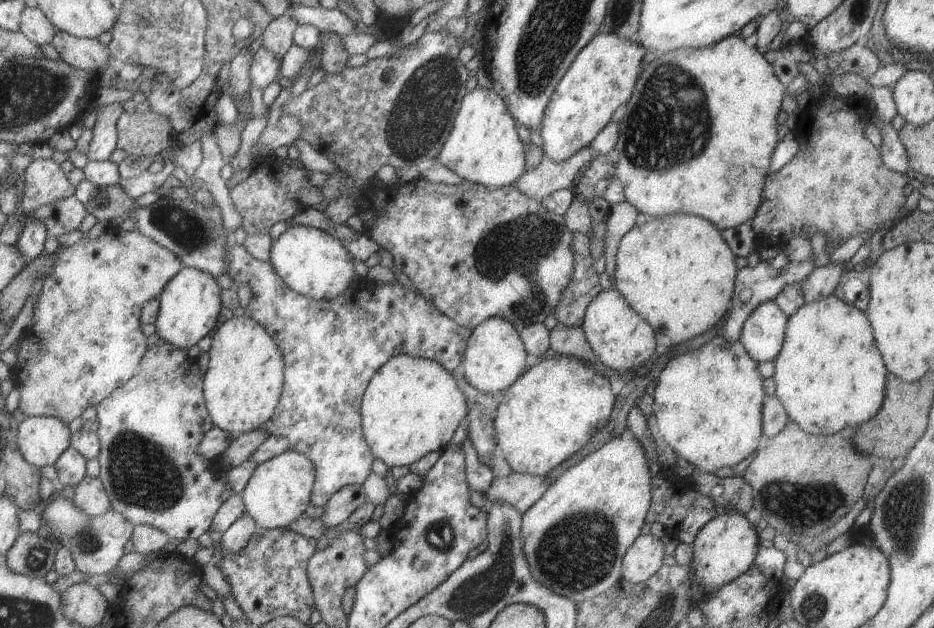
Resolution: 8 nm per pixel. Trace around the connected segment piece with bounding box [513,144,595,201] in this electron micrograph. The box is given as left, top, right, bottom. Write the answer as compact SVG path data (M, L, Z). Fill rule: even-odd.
M589 144L559 162L549 160L547 156L544 156L537 168L524 171L513 184L527 198L539 201L556 190L569 189L579 168L589 164L594 156L595 152L589 148Z

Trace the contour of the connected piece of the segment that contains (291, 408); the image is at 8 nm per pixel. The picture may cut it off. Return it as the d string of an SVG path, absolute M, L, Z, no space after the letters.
M225 230L225 238L228 238L227 244L225 244L225 264L227 264L227 274L230 276L231 280L234 283L234 286L240 284L247 284L249 290L251 290L251 298L248 304L244 307L245 316L252 318L257 324L260 324L266 331L267 334L271 335L273 342L279 347L281 351L281 356L283 357L284 367L284 381L281 391L281 396L279 397L279 402L275 406L271 418L267 419L267 422L263 425L265 432L271 436L282 436L287 438L289 442L289 449L292 451L297 451L301 454L304 454L305 457L309 458L313 463L313 468L315 472L314 483L311 489L310 494L310 504L315 506L324 506L324 504L331 498L331 495L334 492L337 492L339 488L347 484L362 484L362 482L369 476L371 473L371 464L373 464L373 455L365 438L363 436L361 428L361 397L363 396L365 387L369 380L371 380L371 375L381 366L386 360L401 354L407 354L411 357L421 357L429 360L438 362L445 370L448 370L450 373L453 373L455 370L459 369L461 360L463 360L463 351L465 350L465 345L467 338L471 334L471 329L467 327L459 326L455 324L447 316L443 316L439 310L435 310L435 306L431 306L431 302L427 302L417 291L412 288L403 288L401 284L398 284L397 281L391 282L391 284L375 284L372 283L368 278L356 277L351 282L351 286L347 286L347 290L331 300L318 300L314 301L309 298L305 298L301 294L297 294L294 290L291 290L281 278L277 276L273 266L270 262L261 262L260 260L255 260L243 248L243 245L237 244L233 240L233 237L229 237L229 232Z

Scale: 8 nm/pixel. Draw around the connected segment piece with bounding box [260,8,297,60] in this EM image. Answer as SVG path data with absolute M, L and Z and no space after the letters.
M291 8L277 18L273 18L263 30L261 36L261 45L267 50L271 50L271 54L275 54L279 60L285 51L293 45L293 30L295 30L295 20L291 18Z

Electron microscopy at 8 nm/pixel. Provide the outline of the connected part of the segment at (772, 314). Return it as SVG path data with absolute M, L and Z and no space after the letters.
M772 300L759 303L747 315L738 338L755 362L773 361L785 338L787 316Z

